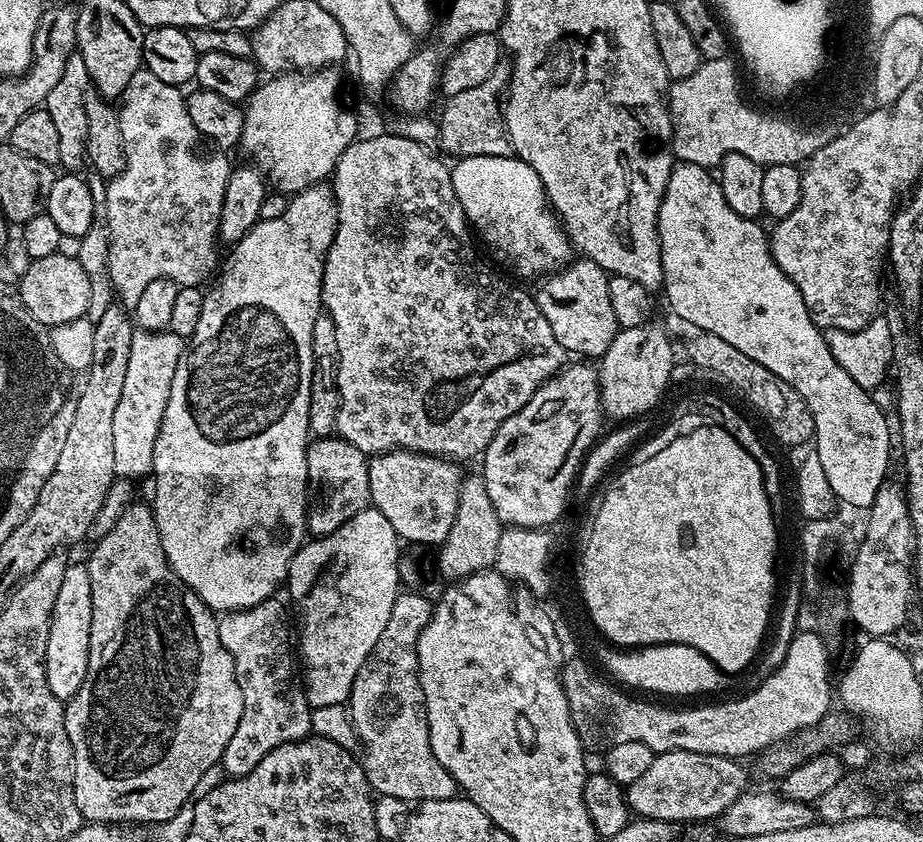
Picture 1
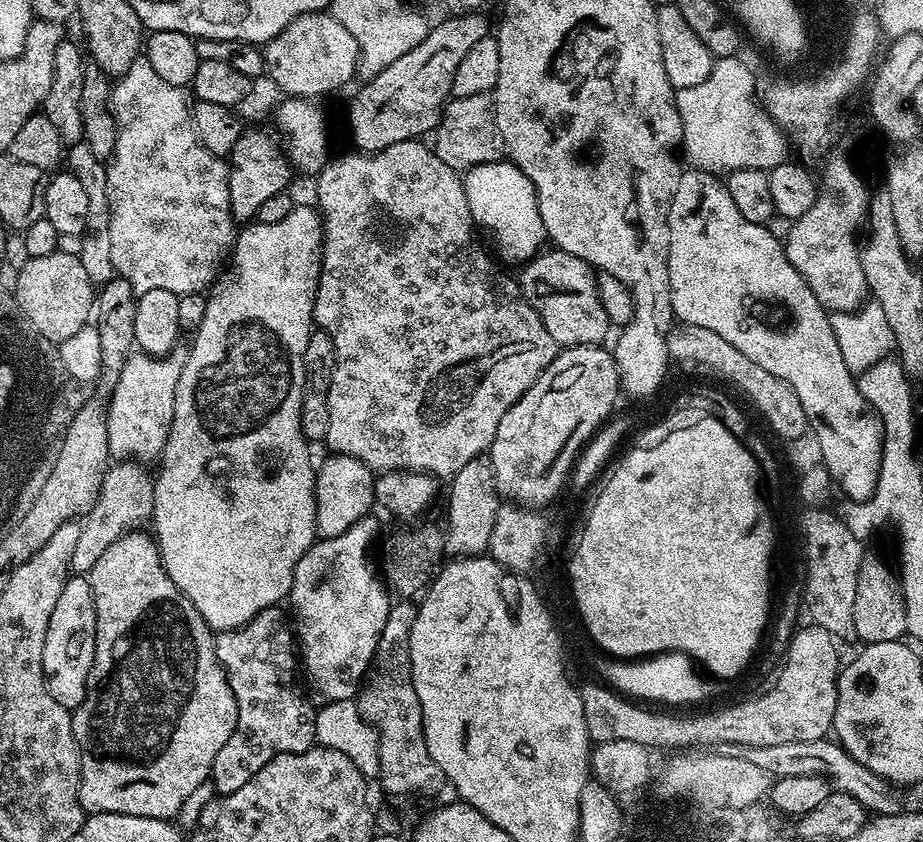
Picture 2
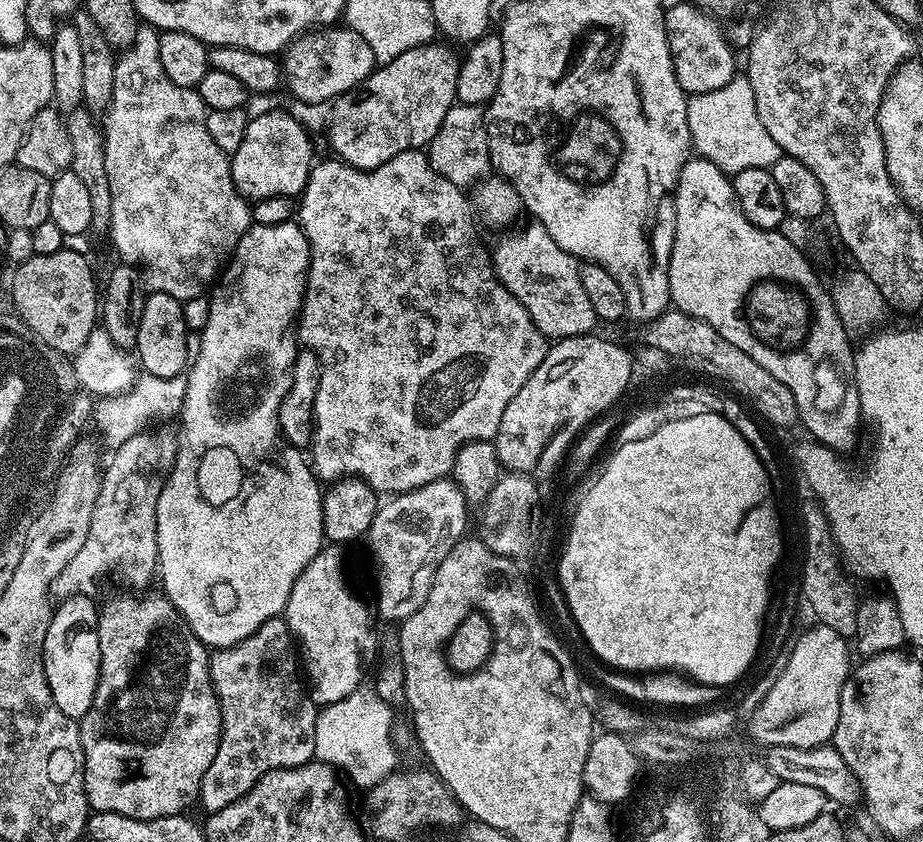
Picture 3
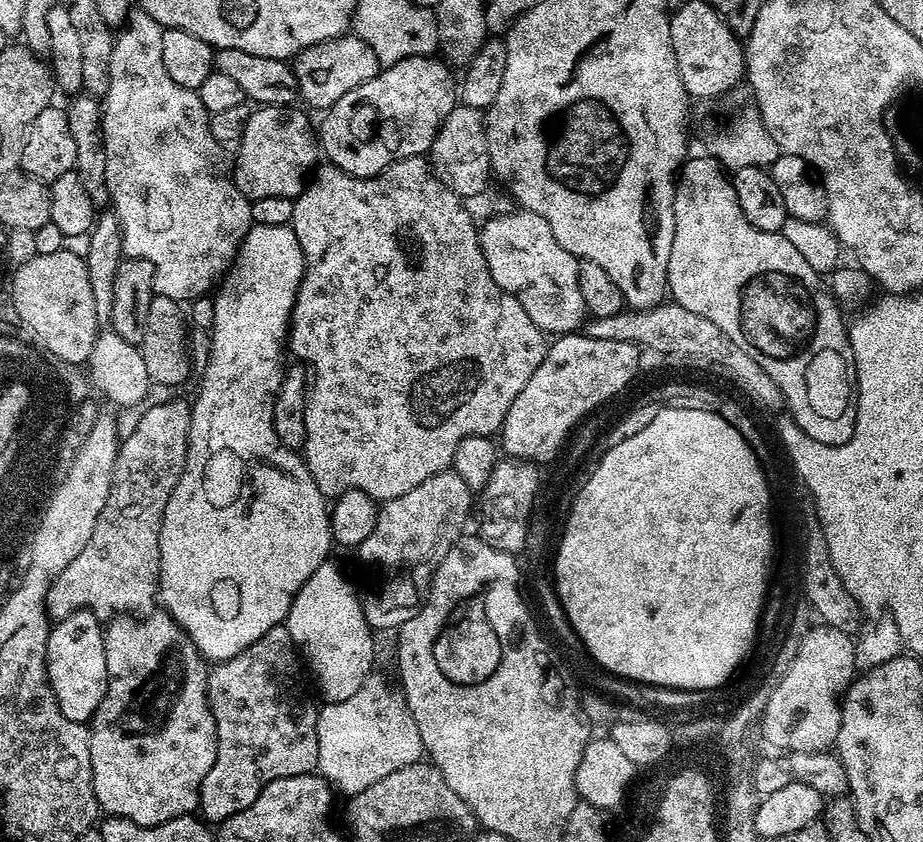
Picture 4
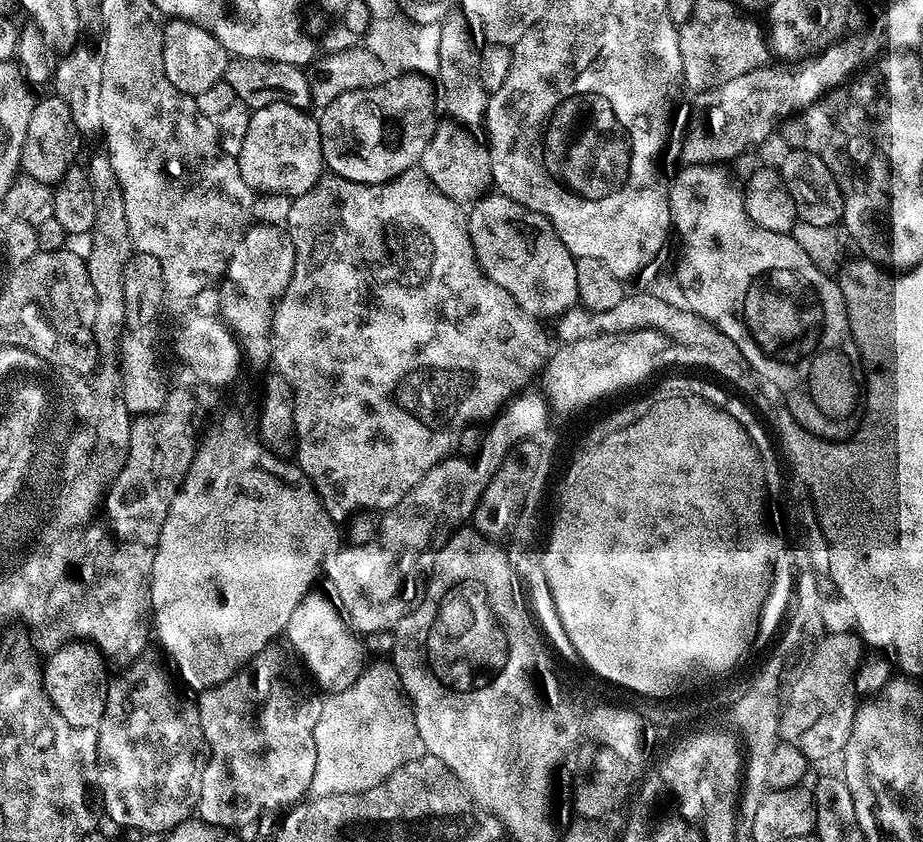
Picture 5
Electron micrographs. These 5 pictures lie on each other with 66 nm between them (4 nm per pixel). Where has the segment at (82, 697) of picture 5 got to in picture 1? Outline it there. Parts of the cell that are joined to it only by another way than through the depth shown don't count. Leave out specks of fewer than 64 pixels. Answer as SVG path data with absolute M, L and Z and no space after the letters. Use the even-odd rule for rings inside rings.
M69 563L66 574L62 574L62 586L50 618L50 634L46 638L46 682L54 698L66 702L74 698L78 686L86 678L86 666L90 662L90 574L87 563Z

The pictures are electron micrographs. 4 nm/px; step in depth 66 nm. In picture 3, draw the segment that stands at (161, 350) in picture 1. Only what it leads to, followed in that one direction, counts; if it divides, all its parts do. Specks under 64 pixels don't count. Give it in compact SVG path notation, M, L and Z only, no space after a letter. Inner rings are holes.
M141 373L131 387L116 396L101 397L93 409L93 423L97 424L103 440L109 449L116 449L128 442L130 438L143 435L148 426L156 420L177 417L184 404L186 378L179 376L173 379Z

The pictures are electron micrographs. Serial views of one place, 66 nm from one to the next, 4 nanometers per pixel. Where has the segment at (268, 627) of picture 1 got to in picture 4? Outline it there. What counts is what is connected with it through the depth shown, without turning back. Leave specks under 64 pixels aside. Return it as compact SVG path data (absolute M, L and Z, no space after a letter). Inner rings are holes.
M275 624L258 642L246 646L234 658L211 665L208 673L208 709L216 719L216 757L210 774L200 787L200 807L203 819L223 822L234 814L246 810L270 782L278 778L307 776L318 762L318 730L316 717L318 704L312 701L304 680L300 677L302 660L296 641L284 624Z

